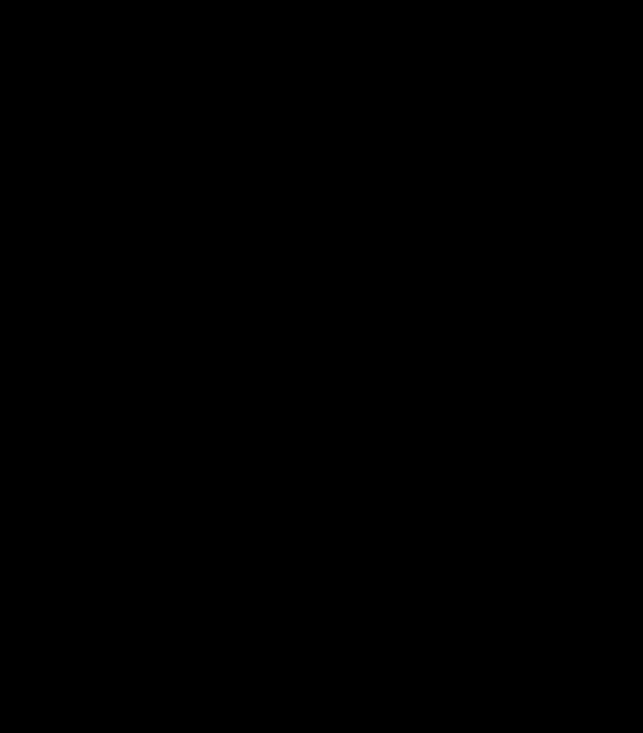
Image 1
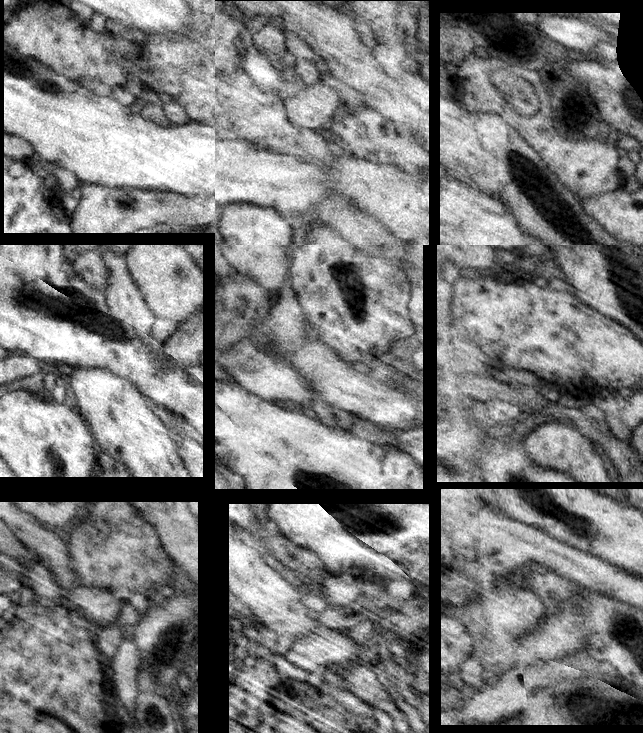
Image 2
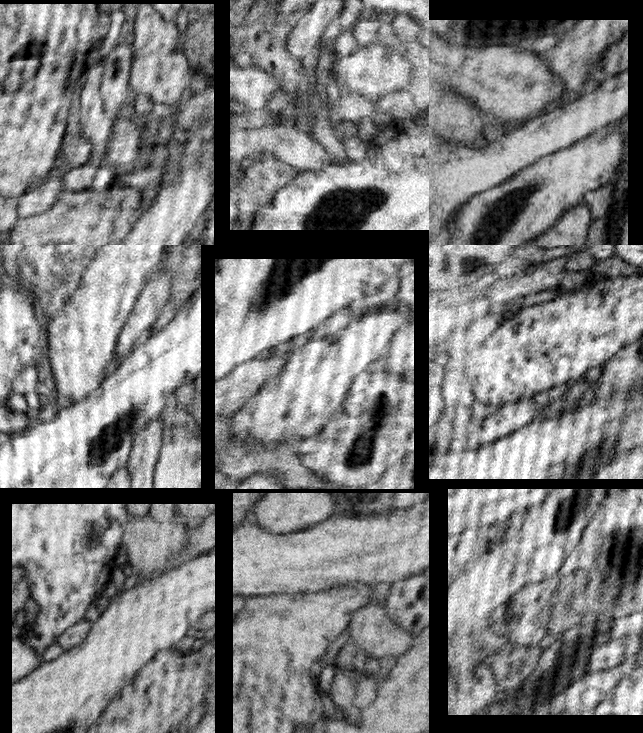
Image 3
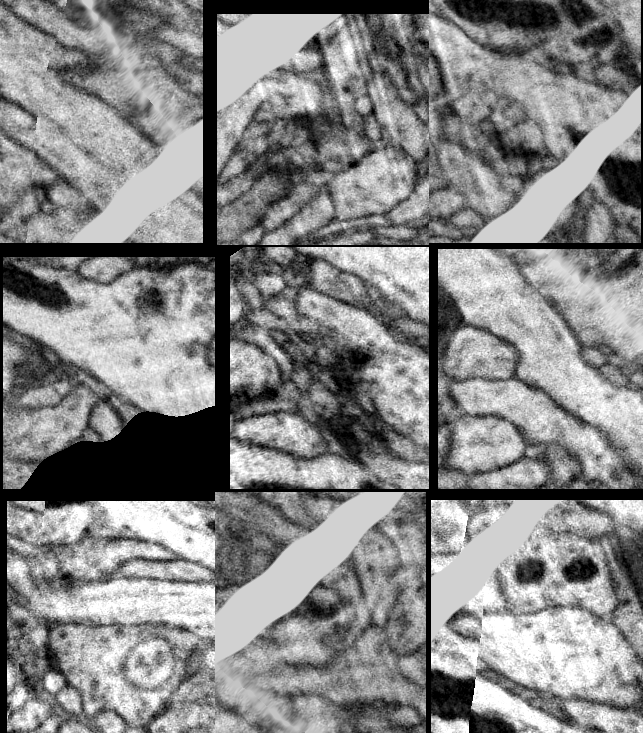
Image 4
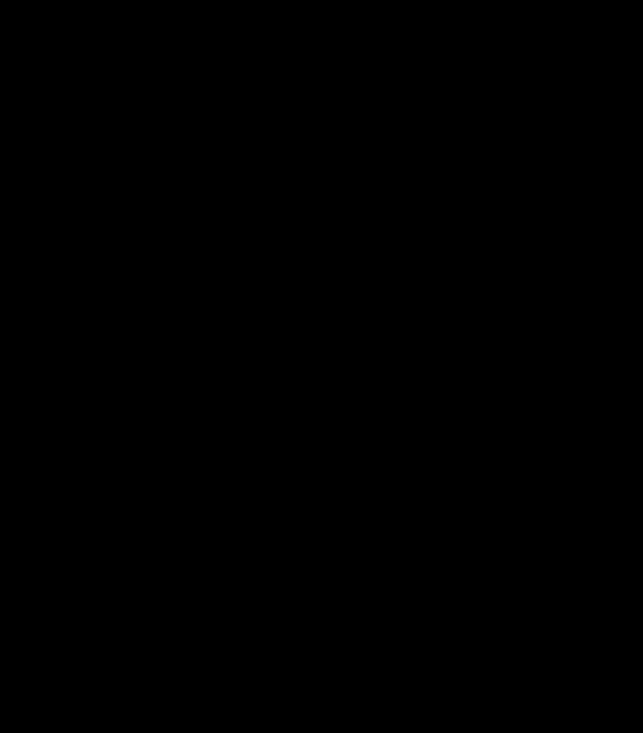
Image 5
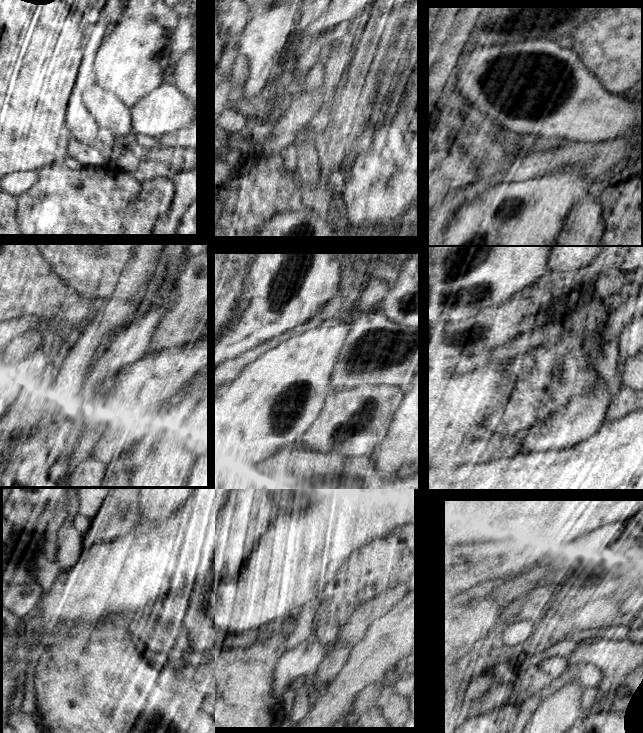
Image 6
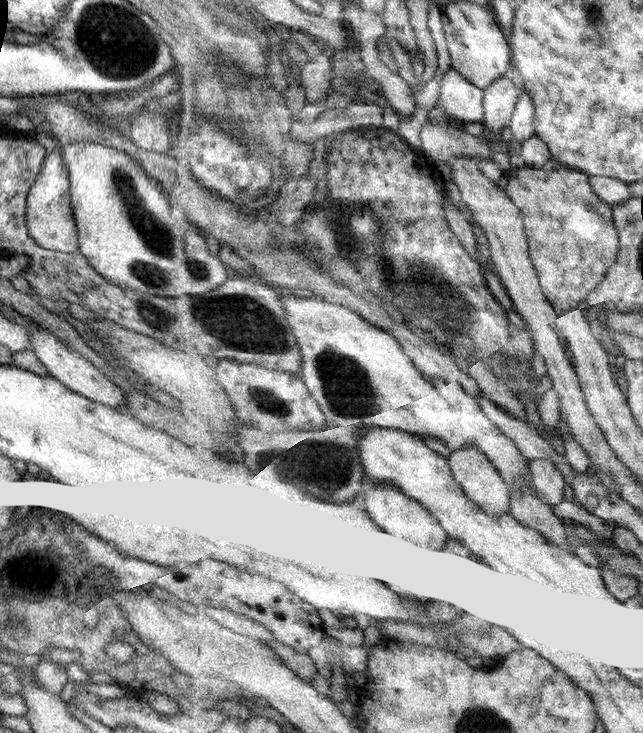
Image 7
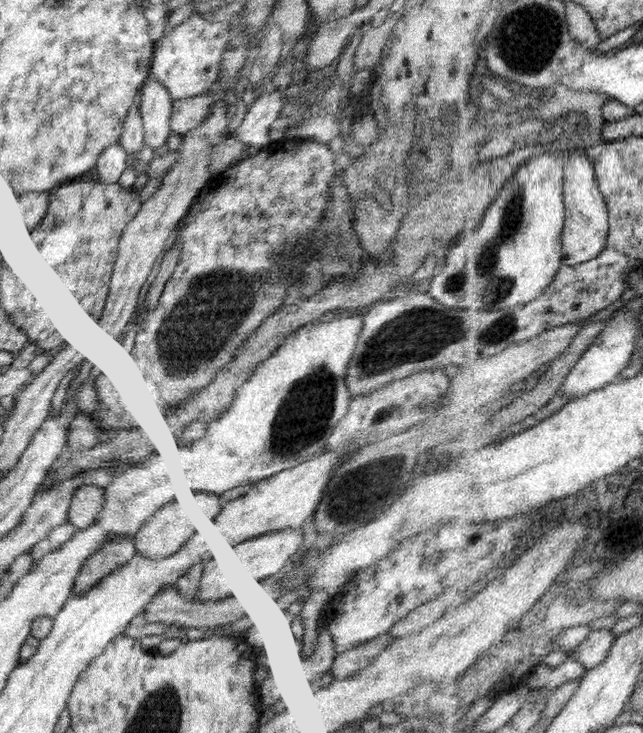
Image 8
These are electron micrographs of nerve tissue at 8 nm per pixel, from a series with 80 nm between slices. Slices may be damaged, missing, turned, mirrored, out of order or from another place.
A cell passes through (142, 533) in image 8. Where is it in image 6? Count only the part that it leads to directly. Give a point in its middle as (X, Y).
(164, 470)

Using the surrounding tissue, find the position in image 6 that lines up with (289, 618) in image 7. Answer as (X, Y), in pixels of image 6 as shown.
(339, 607)

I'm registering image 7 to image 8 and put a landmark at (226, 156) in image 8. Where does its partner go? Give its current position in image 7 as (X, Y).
(429, 140)

